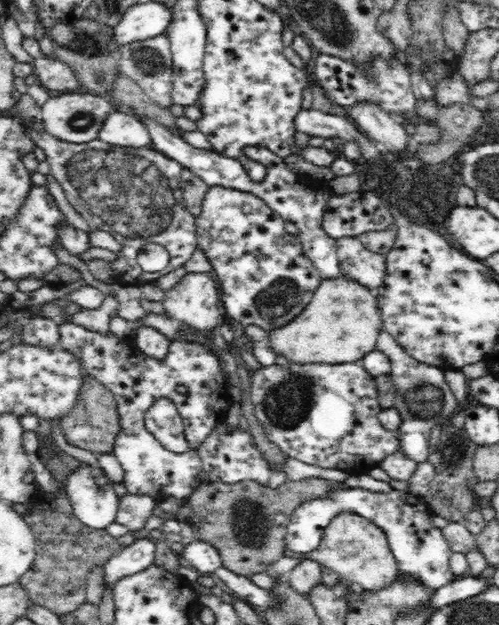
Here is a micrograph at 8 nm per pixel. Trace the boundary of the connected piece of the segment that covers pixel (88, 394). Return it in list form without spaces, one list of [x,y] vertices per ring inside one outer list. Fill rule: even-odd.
[[[91,376],[82,379],[75,407],[60,422],[61,431],[70,445],[87,449],[99,457],[112,456],[116,436],[119,431],[117,401],[111,391]]]

